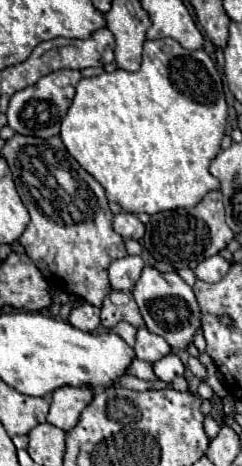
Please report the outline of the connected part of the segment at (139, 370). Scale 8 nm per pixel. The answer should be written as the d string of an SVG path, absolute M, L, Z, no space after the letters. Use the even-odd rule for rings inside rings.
M133 361L133 365L131 365L131 369L127 371L129 375L135 375L137 379L143 379L143 381L147 381L147 383L153 383L155 381L155 373L153 373L153 369L151 369L151 365L147 363L147 361Z

